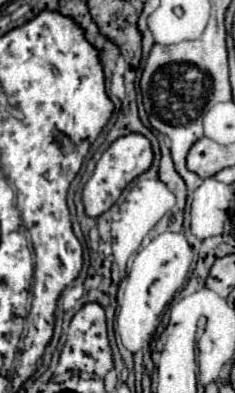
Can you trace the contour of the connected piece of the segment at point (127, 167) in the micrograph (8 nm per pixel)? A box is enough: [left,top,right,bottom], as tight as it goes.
[83,133,153,217]

